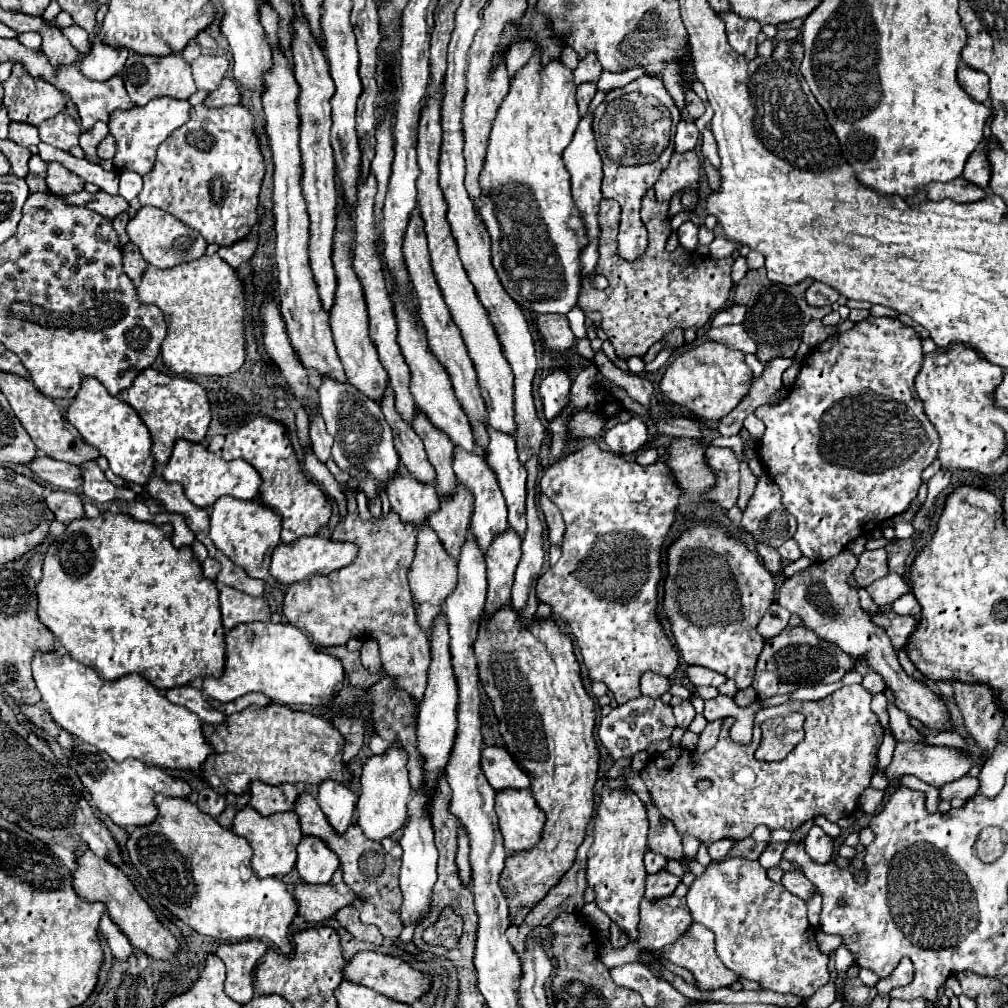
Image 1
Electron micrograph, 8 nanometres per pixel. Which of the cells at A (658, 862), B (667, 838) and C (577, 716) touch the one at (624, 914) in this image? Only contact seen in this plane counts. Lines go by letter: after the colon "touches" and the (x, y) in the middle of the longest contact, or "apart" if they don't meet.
A: touches (644, 863)
B: touches (647, 836)
C: touches (594, 813)

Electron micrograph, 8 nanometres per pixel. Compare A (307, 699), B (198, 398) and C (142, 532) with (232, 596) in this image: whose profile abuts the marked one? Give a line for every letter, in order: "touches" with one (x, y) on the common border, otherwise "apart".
A: touches (247, 622)
B: apart
C: touches (219, 610)

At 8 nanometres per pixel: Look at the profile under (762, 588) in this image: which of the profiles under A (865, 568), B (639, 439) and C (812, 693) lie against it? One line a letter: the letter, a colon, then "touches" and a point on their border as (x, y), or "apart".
A: apart
B: apart
C: apart

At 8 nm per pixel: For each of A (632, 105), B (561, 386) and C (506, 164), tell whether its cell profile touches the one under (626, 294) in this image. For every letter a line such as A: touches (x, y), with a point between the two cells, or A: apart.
A: touches (618, 231)
B: apart
C: touches (578, 294)

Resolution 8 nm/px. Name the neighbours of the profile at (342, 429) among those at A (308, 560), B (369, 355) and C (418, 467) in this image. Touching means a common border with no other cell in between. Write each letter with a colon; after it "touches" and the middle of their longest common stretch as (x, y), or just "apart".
A: apart
B: touches (362, 392)
C: touches (392, 436)

